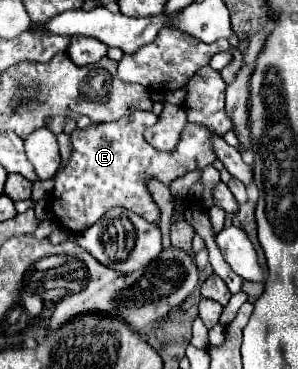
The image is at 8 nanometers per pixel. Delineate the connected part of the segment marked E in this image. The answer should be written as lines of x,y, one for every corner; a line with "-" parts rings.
134,112
116,122
106,122
90,126
86,130
72,132
72,156
68,166
60,168
56,174
56,184
50,194
50,208
56,222
70,230
82,232
104,216
106,210
122,206
142,216
146,222
160,220
160,208
154,204
144,180
154,176
164,184
170,184
174,178
184,176
192,170
202,170
216,160
210,146
212,132
200,124
188,124
178,148
174,152
154,152
154,148
144,140
142,132
148,126
154,126
158,116
152,112

